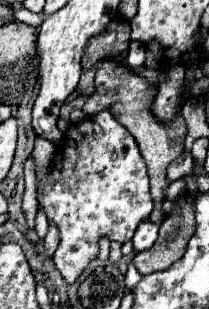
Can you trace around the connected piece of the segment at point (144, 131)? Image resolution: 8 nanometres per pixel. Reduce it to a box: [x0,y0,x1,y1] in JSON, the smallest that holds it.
[82,61,187,223]

